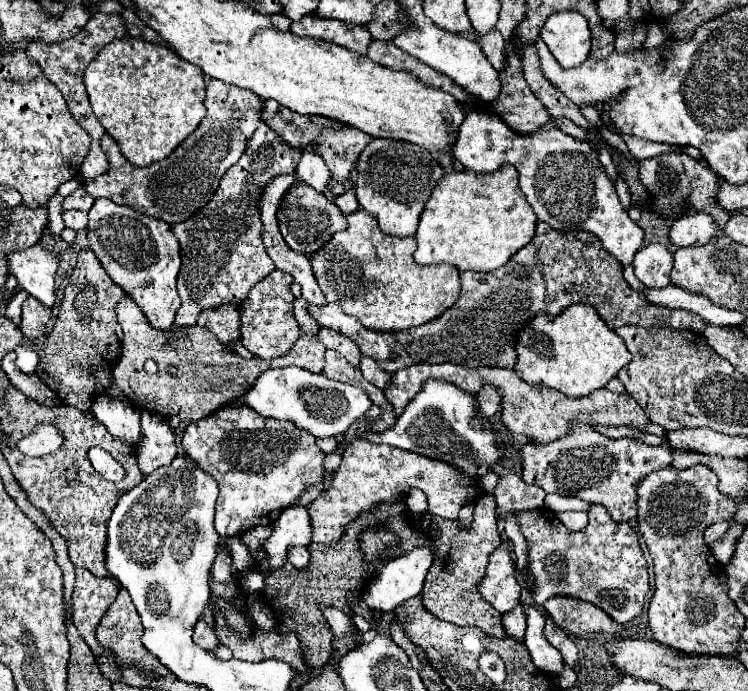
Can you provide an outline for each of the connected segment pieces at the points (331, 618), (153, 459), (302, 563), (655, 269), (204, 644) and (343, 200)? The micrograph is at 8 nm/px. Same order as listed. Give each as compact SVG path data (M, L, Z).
M322 607L322 613L324 613L324 617L326 617L326 621L328 621L328 625L330 625L330 629L332 629L332 633L336 637L344 637L344 635L348 635L352 631L354 625L352 625L350 617L346 613L342 613L340 609Z
M142 411L142 437L136 445L136 457L140 471L150 475L162 465L168 465L176 457L176 433L168 425L166 417L152 411Z
M290 547L288 549L288 561L296 567L296 569L304 569L310 563L310 553L306 547Z
M646 245L642 247L632 261L636 277L646 287L662 289L670 283L670 271L672 271L674 259L666 245Z
M198 621L194 627L194 643L206 651L214 651L220 645L220 641L214 635L214 629L210 629L204 621Z
M346 191L346 193L338 195L338 197L334 199L334 203L340 207L340 211L342 211L344 215L350 215L350 213L354 213L354 211L360 209L360 205L358 205L358 201L356 201L356 195L354 195L352 191Z

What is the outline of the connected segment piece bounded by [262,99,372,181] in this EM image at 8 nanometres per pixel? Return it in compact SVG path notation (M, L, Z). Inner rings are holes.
M268 99L264 101L264 111L262 111L264 123L272 127L290 147L296 149L314 149L318 155L324 157L332 177L336 181L344 181L350 177L350 171L356 167L356 159L362 153L362 149L370 143L372 137L362 133L360 129L352 129L348 125L340 125L332 119L326 117L304 117L298 113L292 113L290 109L284 109L284 105Z

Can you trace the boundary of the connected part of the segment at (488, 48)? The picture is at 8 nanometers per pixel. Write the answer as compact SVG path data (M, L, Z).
M492 29L490 33L486 35L480 35L478 39L480 47L484 49L484 55L488 57L488 61L498 69L502 71L506 67L506 53L504 53L504 39L500 35L498 29Z

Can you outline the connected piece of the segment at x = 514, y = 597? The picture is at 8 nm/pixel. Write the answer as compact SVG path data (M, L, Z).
M500 543L500 547L492 551L486 575L478 587L480 595L488 603L492 603L500 613L512 611L518 605L522 591L522 587L516 581L516 567L508 547L508 543Z

